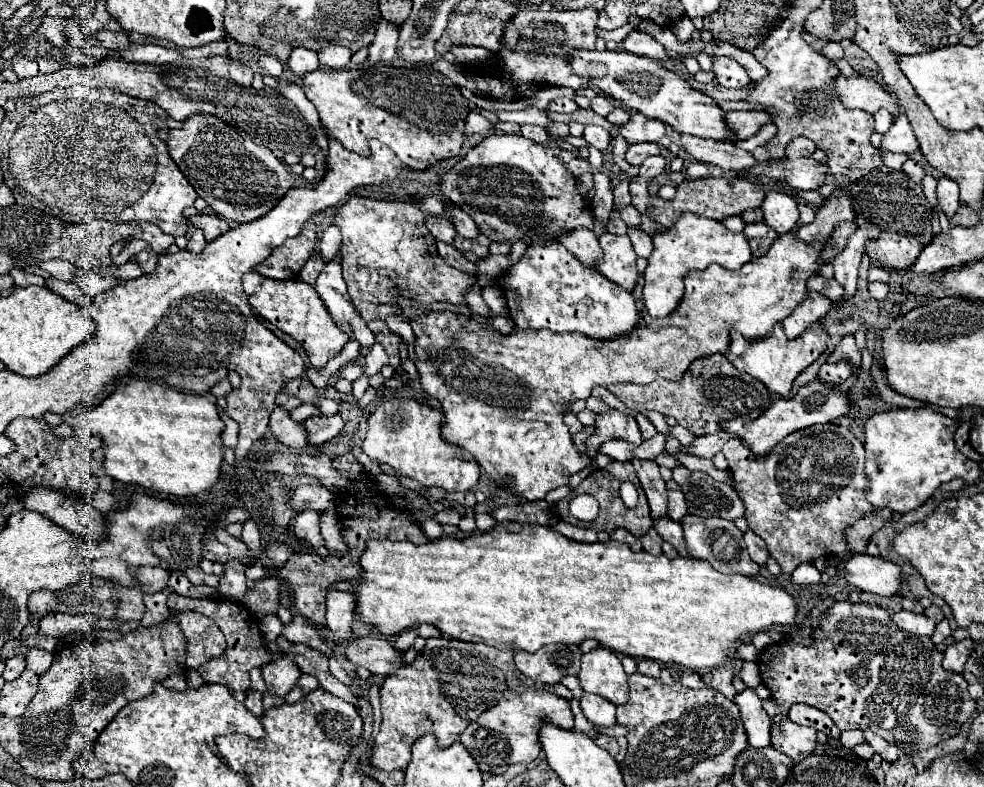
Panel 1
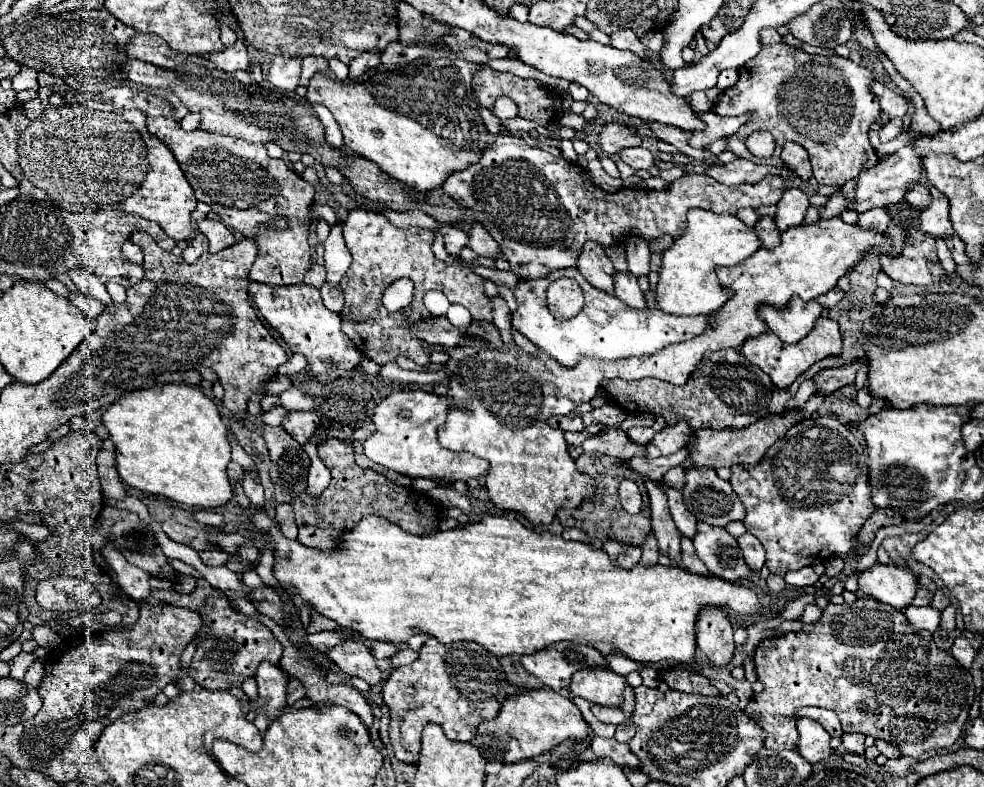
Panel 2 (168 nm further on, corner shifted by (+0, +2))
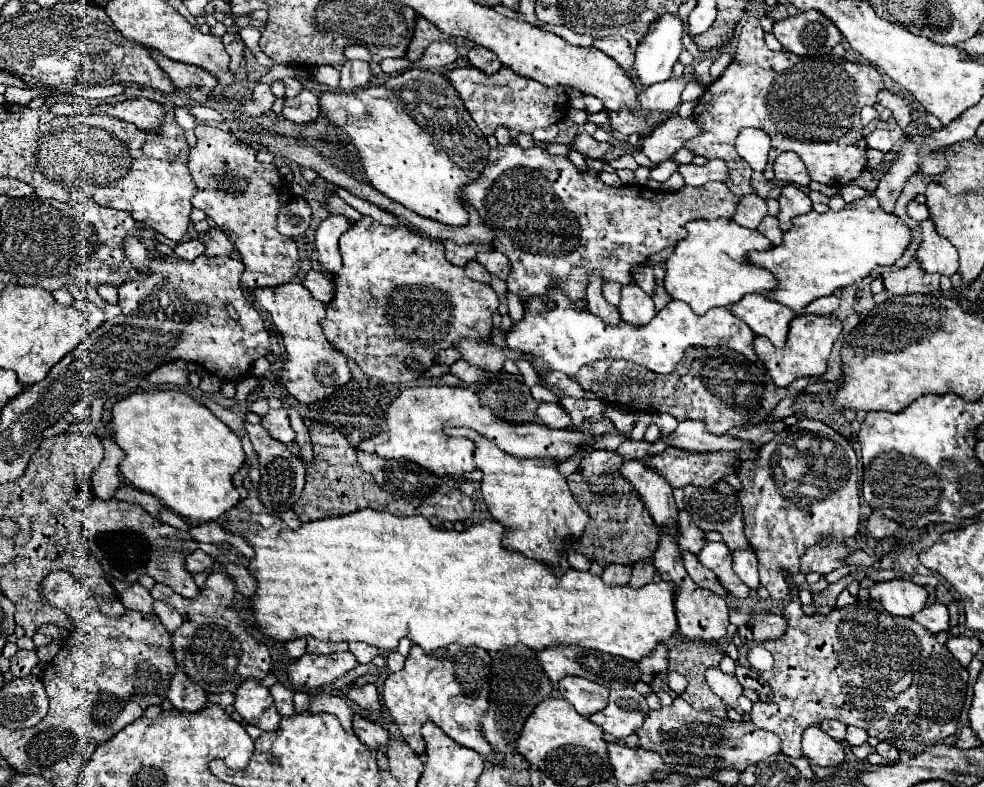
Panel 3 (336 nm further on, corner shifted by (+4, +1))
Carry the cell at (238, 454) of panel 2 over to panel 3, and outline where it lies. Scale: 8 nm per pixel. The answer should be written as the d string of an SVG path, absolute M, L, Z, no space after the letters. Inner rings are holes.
M246 479L244 487L248 489L248 497L242 499L236 507L232 507L228 511L226 517L226 529L232 533L238 533L240 537L244 537L248 541L248 545L254 547L256 557L250 561L248 569L250 573L256 577L258 581L258 591L256 597L252 601L254 611L256 611L256 623L262 629L264 635L272 637L272 639L280 639L280 641L290 641L290 639L298 639L298 637L306 637L312 635L320 641L364 641L370 643L378 649L386 649L392 651L398 647L398 641L402 637L408 637L412 643L420 645L426 653L446 647L450 643L458 643L458 645L476 645L482 647L486 651L500 651L506 647L512 647L516 643L524 643L534 651L546 649L550 645L580 645L586 649L596 649L614 657L624 657L630 661L640 661L642 657L646 657L658 643L666 643L670 641L670 637L678 631L678 621L676 621L676 607L674 607L674 597L676 597L676 585L672 581L658 581L658 583L648 583L640 589L634 589L630 583L624 587L608 587L604 585L600 575L594 575L590 571L578 571L574 567L568 567L564 571L562 577L556 577L552 567L538 561L538 559L528 559L526 555L518 553L518 551L508 551L502 545L502 537L508 533L508 529L504 525L500 525L498 521L484 521L478 525L472 525L468 529L464 529L462 533L458 531L446 531L446 529L434 529L426 517L398 517L386 511L376 511L376 509L364 509L364 511L356 511L352 515L342 515L342 517L332 517L332 519L320 519L320 521L310 521L310 523L302 523L300 529L290 529L286 527L286 523L282 523L276 515L270 515L264 511L264 505L258 499L256 489L252 487L252 481Z

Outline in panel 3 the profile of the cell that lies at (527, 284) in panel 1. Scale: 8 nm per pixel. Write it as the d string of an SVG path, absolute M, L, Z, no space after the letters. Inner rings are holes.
M552 285L546 297L530 297L524 303L524 309L524 317L518 323L514 323L506 335L508 347L526 355L530 353L534 357L540 357L550 365L550 369L558 369L570 377L582 365L598 359L626 359L654 373L672 373L678 361L682 359L684 351L692 345L728 345L730 349L758 363L758 357L752 347L756 335L744 321L732 315L726 307L710 309L706 315L700 317L686 303L670 301L662 311L658 311L658 315L648 325L628 325L626 321L620 321L620 325L604 325L604 321L600 321L600 317L592 315L588 309L576 309L568 301L564 289ZM546 299L554 299L558 307L548 311Z

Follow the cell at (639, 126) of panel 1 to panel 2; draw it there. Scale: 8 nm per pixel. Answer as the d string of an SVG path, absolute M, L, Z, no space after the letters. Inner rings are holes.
M606 124L600 128L598 144L606 154L616 154L622 148L638 146L640 138L634 134L634 130L628 130L622 124Z

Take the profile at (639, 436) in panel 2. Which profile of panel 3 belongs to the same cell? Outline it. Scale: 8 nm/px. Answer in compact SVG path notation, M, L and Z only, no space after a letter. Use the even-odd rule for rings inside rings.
M628 439L616 449L616 453L624 459L644 459L650 453L650 443L644 439L640 439L640 441Z

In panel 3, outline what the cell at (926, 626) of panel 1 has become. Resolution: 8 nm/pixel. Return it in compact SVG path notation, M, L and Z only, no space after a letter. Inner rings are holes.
M934 603L930 607L924 607L920 613L914 613L912 619L920 625L924 625L930 633L948 631L948 609L946 605Z

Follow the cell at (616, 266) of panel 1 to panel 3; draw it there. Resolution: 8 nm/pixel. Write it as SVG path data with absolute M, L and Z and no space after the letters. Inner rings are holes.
M632 283L622 287L622 299L620 299L618 309L620 309L622 319L632 325L646 325L656 315L652 297Z

